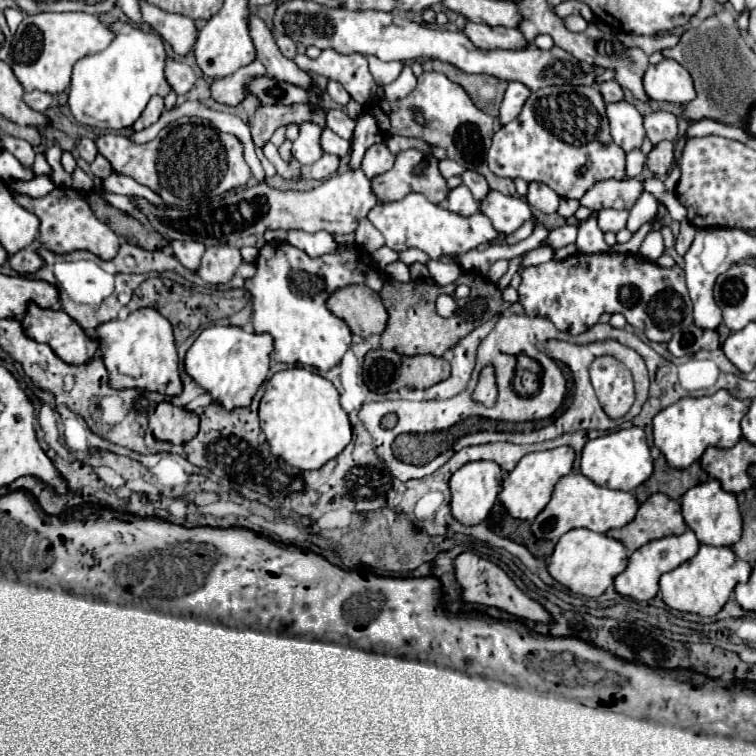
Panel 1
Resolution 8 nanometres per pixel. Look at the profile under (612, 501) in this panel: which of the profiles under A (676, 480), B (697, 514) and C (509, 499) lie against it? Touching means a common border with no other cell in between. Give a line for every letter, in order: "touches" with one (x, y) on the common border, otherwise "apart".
A: touches (636, 498)
B: apart
C: touches (550, 497)

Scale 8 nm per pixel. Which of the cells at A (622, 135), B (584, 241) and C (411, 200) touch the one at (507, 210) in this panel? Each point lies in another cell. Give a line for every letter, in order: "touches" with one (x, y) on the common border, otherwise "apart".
A: apart
B: apart
C: touches (490, 222)

